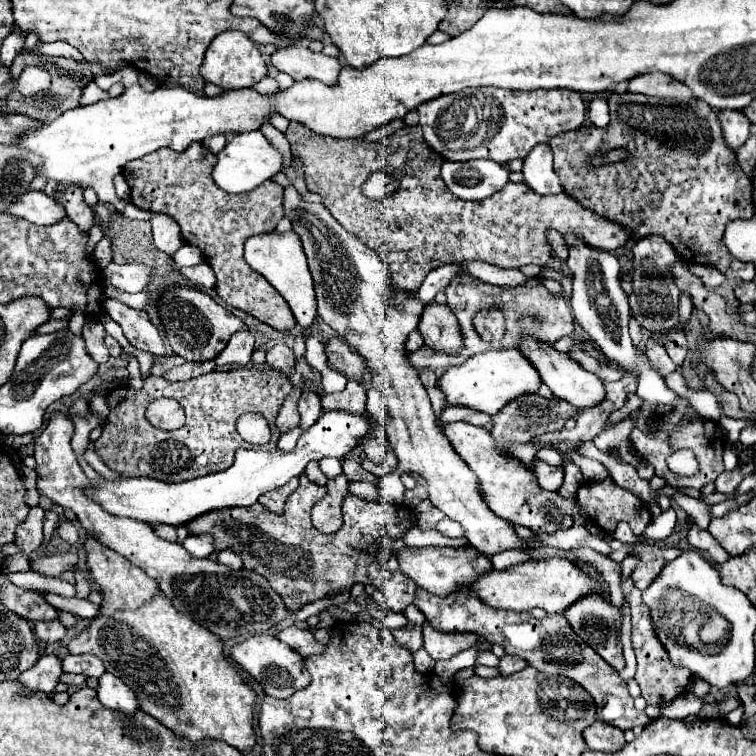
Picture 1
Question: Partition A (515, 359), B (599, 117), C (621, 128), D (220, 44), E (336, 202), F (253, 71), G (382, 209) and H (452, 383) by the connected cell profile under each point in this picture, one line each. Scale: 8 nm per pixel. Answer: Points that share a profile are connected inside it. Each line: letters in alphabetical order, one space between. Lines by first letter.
A H
B
C
D F
E G

